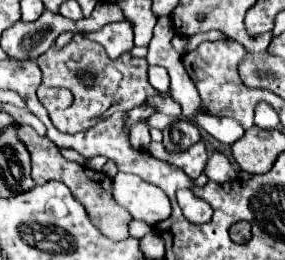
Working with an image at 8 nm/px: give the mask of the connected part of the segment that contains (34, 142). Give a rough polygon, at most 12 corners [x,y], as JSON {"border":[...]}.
{"border":[[31,126],[19,136],[31,152],[35,184],[59,180],[81,200],[93,226],[129,238],[125,208],[109,196],[111,178],[63,158]]}

